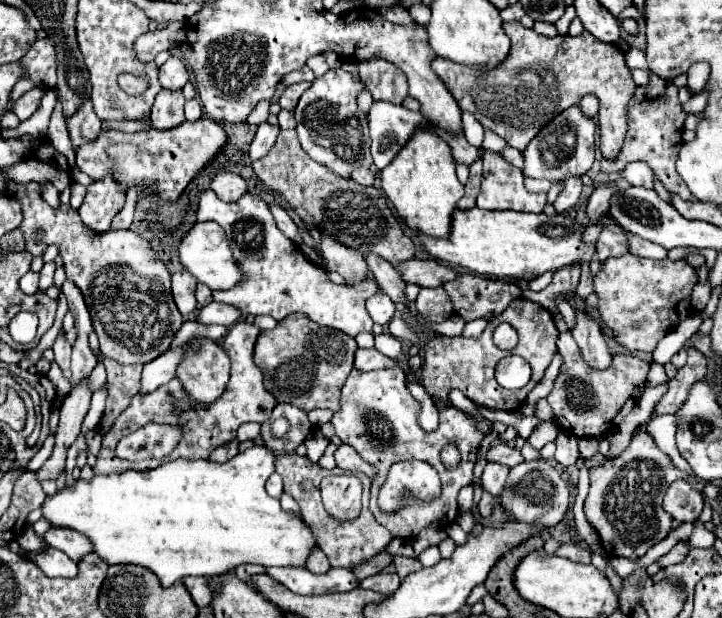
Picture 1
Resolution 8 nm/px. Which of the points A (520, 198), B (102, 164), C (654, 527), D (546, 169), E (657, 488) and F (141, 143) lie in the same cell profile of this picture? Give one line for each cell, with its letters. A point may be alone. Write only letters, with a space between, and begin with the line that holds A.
A
B F
C E
D

